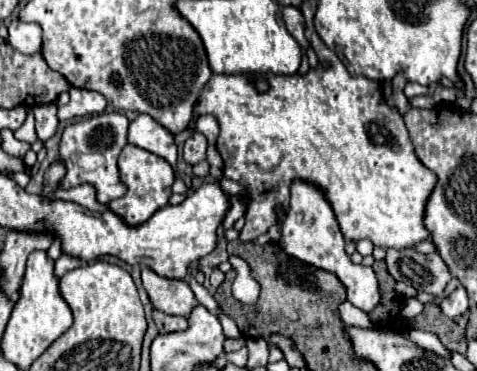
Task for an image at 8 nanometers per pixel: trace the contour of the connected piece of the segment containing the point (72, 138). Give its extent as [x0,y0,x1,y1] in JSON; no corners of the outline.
[56,113,128,205]

